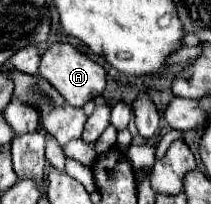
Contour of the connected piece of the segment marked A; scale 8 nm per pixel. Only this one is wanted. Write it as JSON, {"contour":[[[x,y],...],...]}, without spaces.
{"contour":[[[70,43],[50,45],[50,49],[42,55],[40,75],[48,79],[48,83],[52,83],[72,107],[82,107],[86,101],[100,97],[106,87],[106,71],[98,63],[94,63],[90,57],[80,53],[76,47],[72,47]]]}

